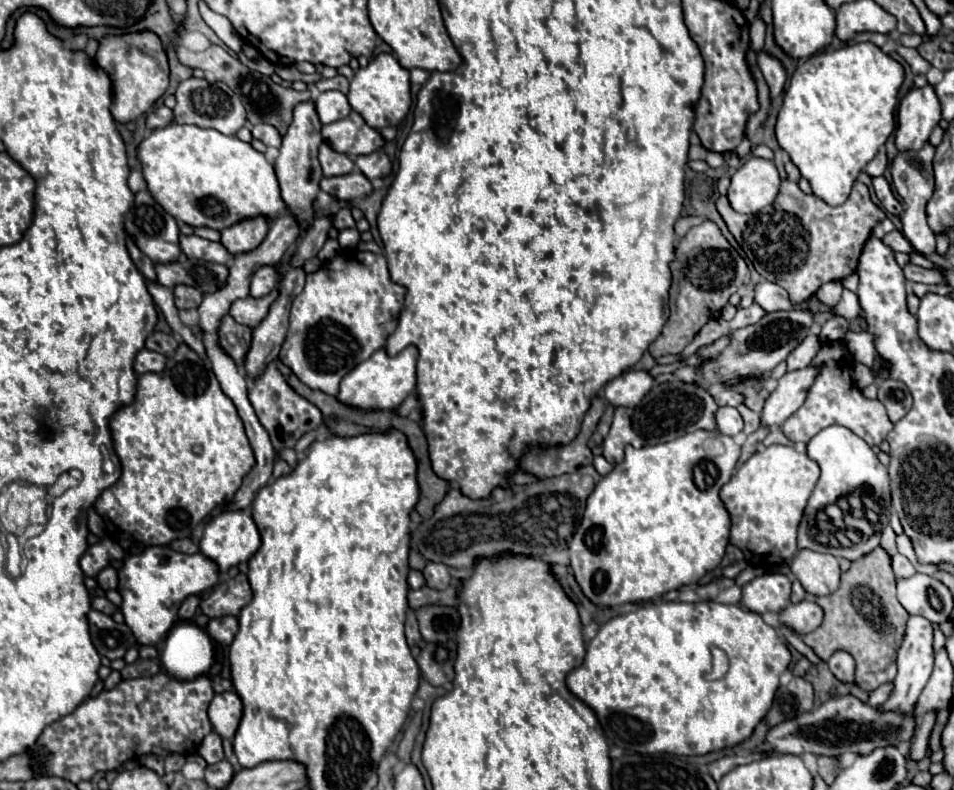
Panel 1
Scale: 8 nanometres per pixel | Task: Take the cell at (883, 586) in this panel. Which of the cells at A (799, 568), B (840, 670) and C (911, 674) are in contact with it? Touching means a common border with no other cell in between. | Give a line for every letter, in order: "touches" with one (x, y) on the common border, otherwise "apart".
A: touches (833, 591)
B: touches (851, 656)
C: touches (898, 648)

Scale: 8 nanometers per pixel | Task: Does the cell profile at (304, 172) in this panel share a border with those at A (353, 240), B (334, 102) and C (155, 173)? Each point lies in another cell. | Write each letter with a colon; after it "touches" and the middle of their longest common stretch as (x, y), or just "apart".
A: apart
B: touches (317, 113)
C: touches (279, 187)

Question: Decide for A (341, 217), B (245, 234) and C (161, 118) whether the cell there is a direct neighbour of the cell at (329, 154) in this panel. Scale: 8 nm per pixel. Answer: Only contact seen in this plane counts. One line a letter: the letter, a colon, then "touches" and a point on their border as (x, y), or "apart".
A: apart
B: apart
C: apart

